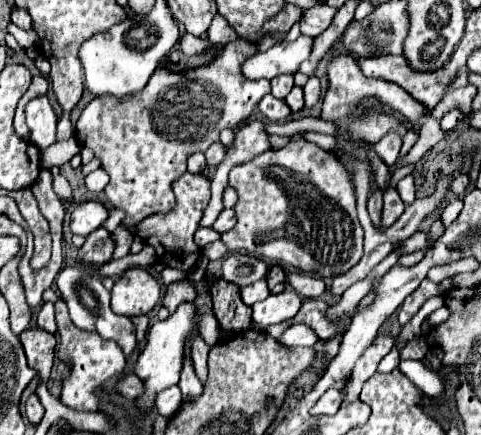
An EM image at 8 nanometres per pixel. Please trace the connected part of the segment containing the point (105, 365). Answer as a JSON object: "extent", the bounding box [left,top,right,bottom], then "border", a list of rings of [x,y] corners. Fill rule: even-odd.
{"extent":[56,300,126,412],"border":[[[58,300],[56,304],[56,322],[58,322],[58,332],[60,332],[60,346],[58,346],[58,358],[62,362],[70,364],[70,374],[62,380],[62,394],[60,402],[64,406],[70,406],[74,410],[84,410],[84,412],[96,412],[100,406],[100,396],[98,390],[100,386],[110,380],[110,378],[120,378],[126,368],[126,356],[118,344],[102,340],[96,332],[84,332],[74,326],[68,314],[68,306],[64,300]]]}

